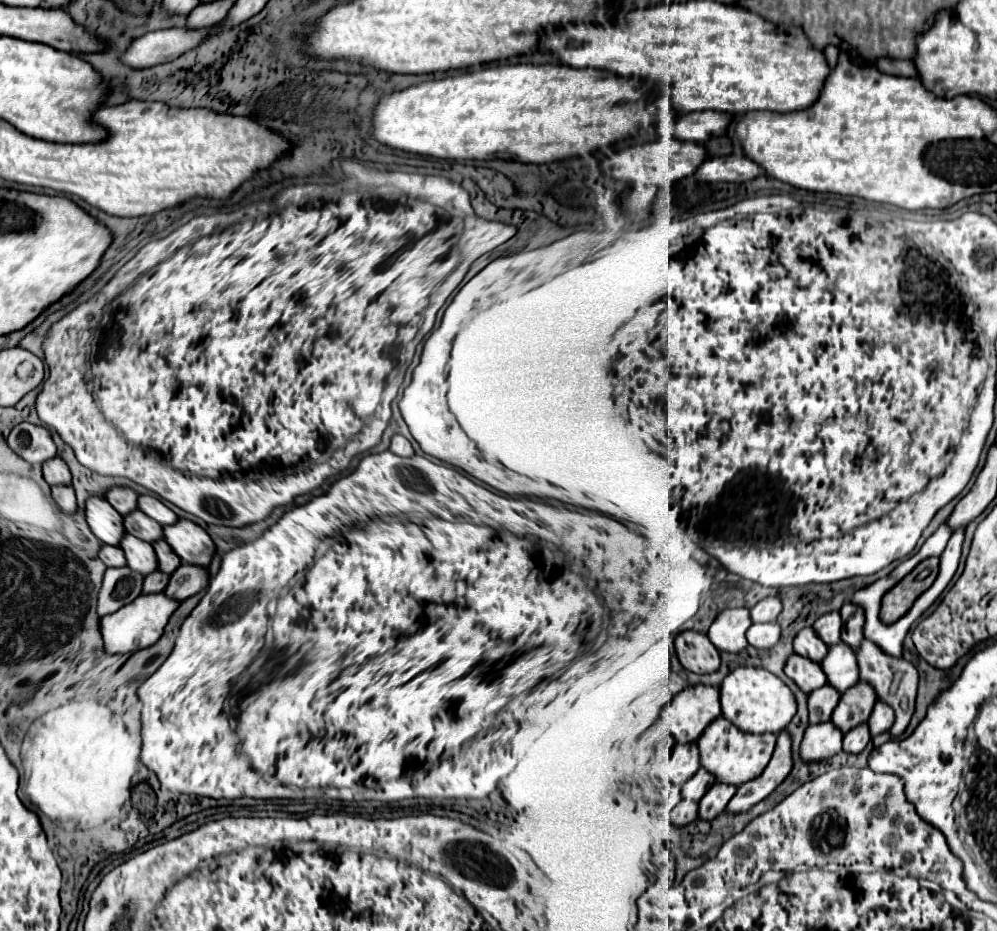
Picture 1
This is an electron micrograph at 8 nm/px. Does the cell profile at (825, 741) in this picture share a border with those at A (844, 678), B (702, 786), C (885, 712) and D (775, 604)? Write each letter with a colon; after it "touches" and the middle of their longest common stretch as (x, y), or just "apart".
A: apart
B: apart
C: apart
D: apart

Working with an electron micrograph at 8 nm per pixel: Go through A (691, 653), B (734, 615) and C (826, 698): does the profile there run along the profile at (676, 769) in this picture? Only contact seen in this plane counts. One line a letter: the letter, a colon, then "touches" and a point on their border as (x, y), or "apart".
A: apart
B: apart
C: apart

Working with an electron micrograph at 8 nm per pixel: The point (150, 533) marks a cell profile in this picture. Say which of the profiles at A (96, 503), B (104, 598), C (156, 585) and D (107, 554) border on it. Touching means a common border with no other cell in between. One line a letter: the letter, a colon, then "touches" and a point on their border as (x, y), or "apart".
A: touches (123, 525)
B: apart
C: apart
D: apart

